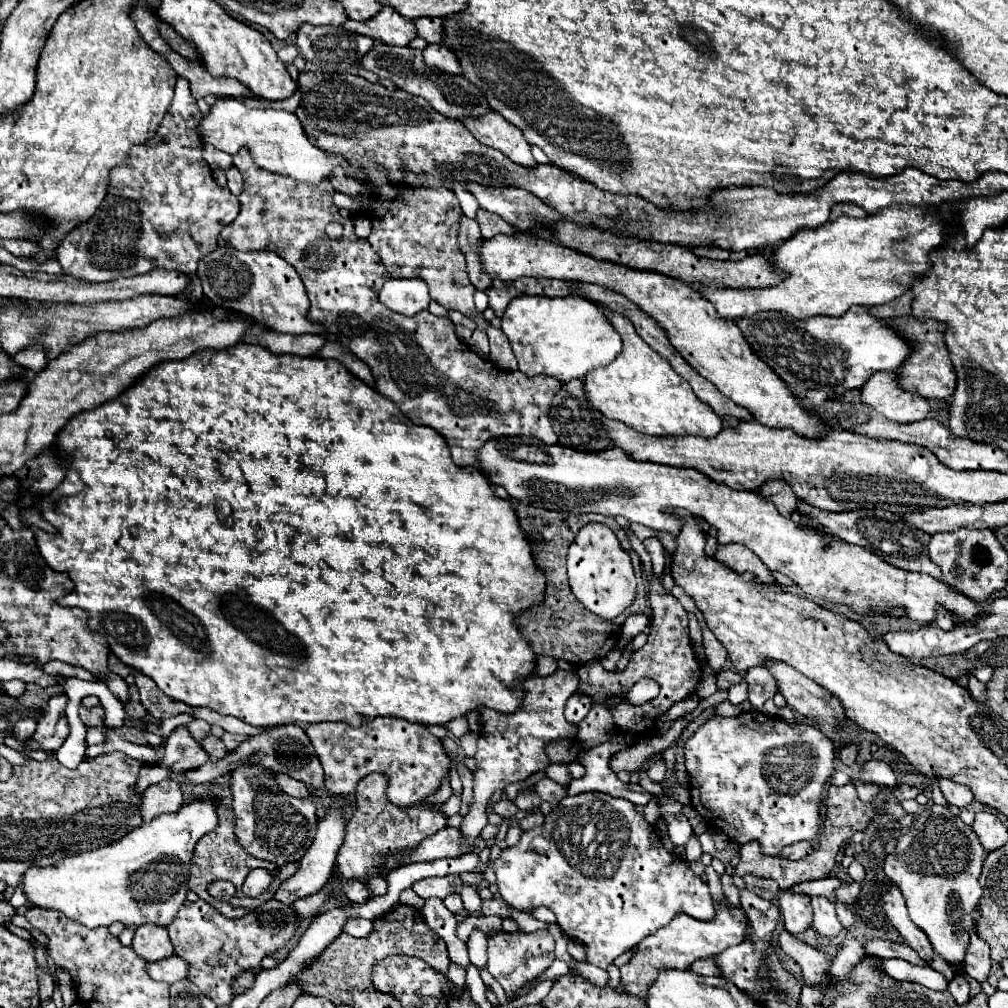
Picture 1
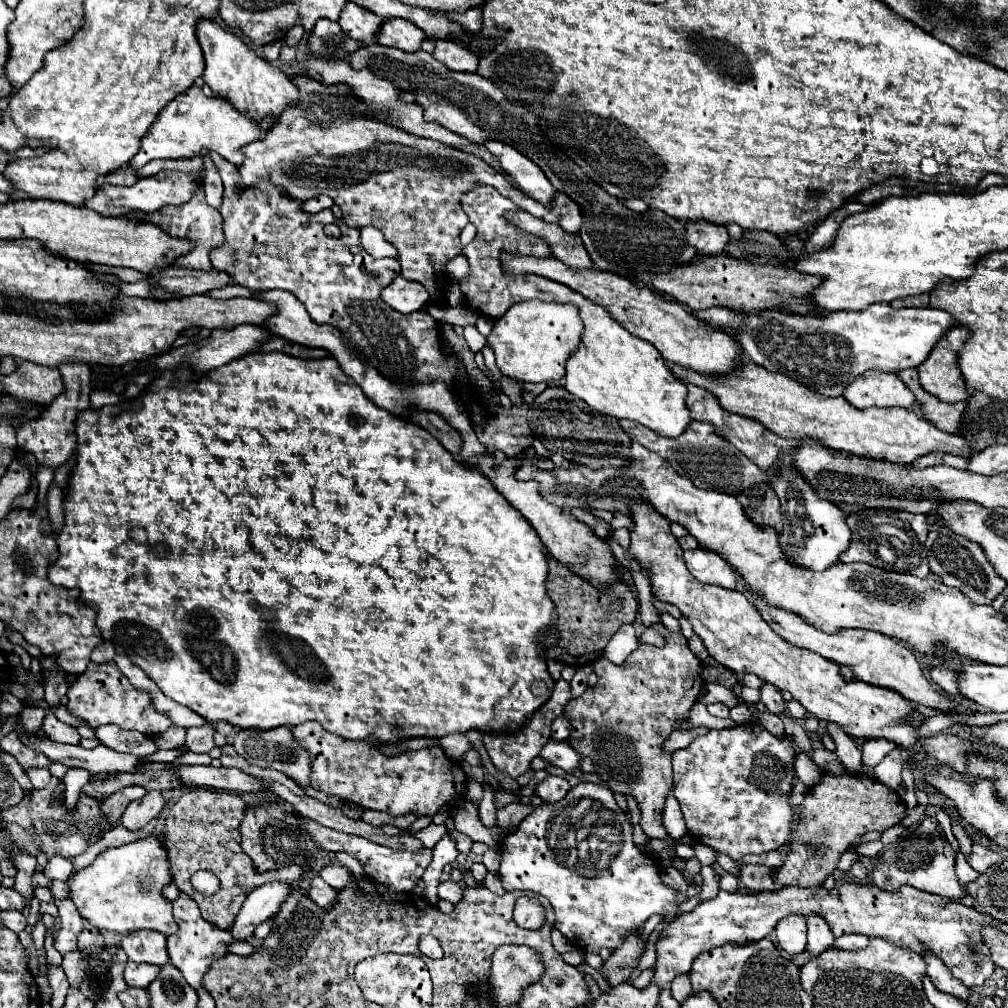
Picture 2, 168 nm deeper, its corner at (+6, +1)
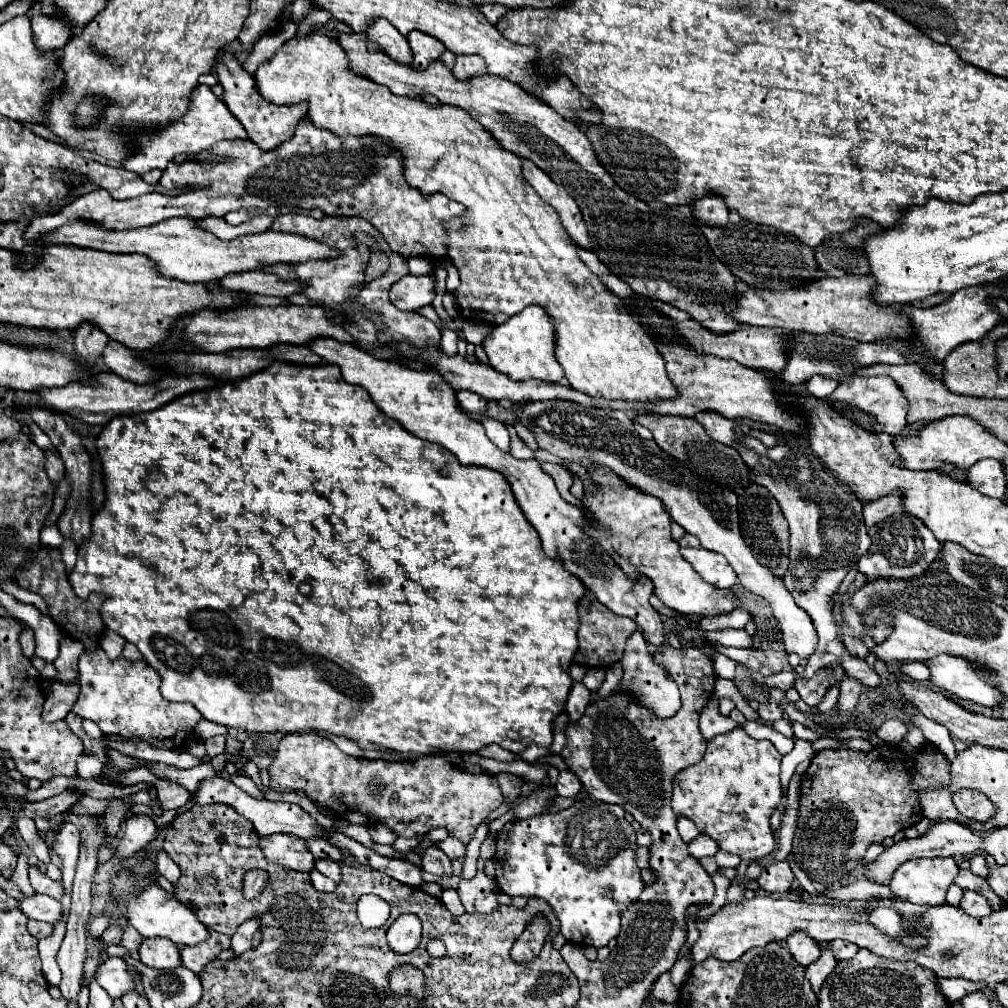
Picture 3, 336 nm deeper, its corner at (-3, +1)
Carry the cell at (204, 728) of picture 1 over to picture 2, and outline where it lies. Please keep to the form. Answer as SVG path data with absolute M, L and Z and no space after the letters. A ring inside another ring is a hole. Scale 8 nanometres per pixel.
M209 723L207 727L197 727L197 729L187 729L187 743L185 747L193 753L209 753L215 747L213 741L213 725Z

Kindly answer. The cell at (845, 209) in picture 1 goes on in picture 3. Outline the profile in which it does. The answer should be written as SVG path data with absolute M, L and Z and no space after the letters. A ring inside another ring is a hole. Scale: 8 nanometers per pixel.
M860 217L852 229L834 235L832 241L822 241L814 249L818 267L830 277L856 275L856 273L866 275L868 263L866 263L866 255L860 247L860 239L864 239L864 235L868 235L868 231L876 231L876 227L880 231L878 223L874 223L872 219Z

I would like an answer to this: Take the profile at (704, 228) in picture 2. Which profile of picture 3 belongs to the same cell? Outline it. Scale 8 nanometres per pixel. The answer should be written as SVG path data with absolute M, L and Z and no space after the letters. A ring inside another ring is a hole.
M708 195L692 205L692 217L696 223L708 223L710 227L722 227L728 223L728 209L716 195Z

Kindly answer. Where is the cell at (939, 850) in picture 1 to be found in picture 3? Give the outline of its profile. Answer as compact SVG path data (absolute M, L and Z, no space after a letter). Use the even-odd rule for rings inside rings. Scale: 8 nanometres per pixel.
M954 857L910 859L898 865L888 887L900 899L936 907L946 903L946 891L958 877Z

